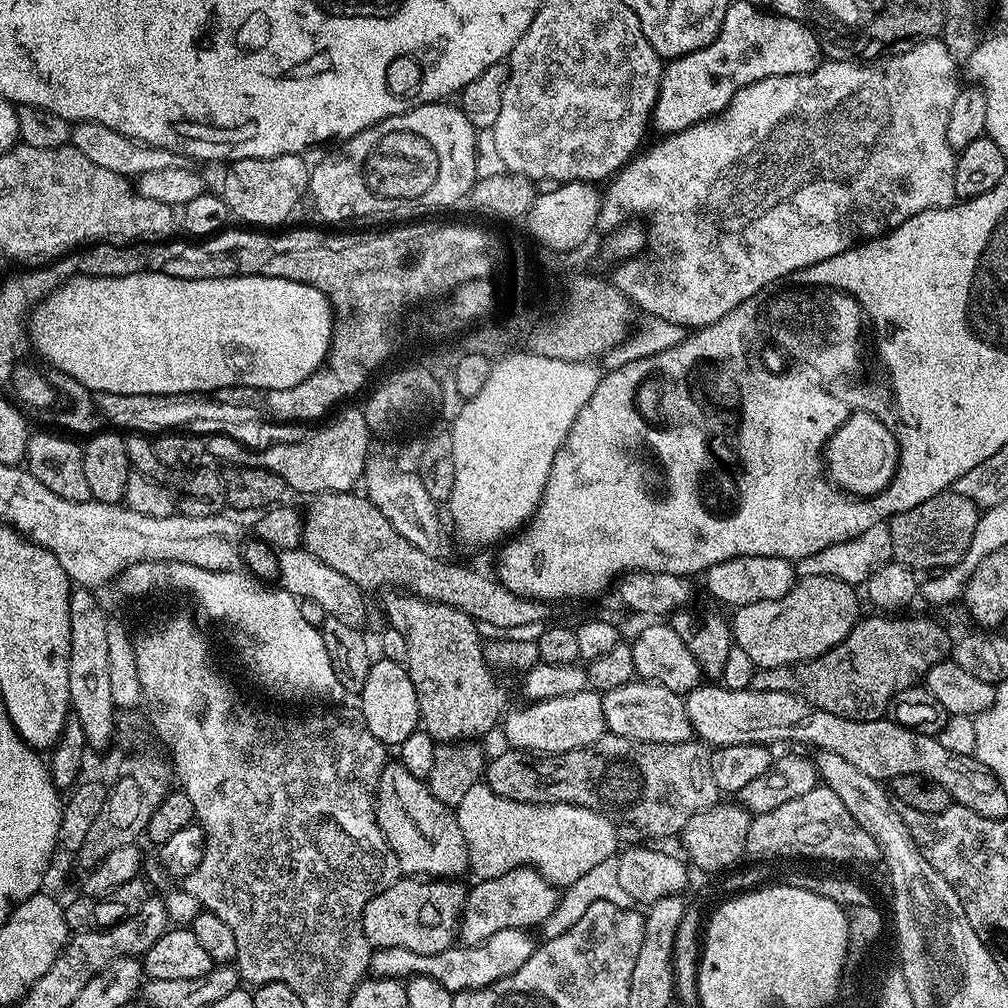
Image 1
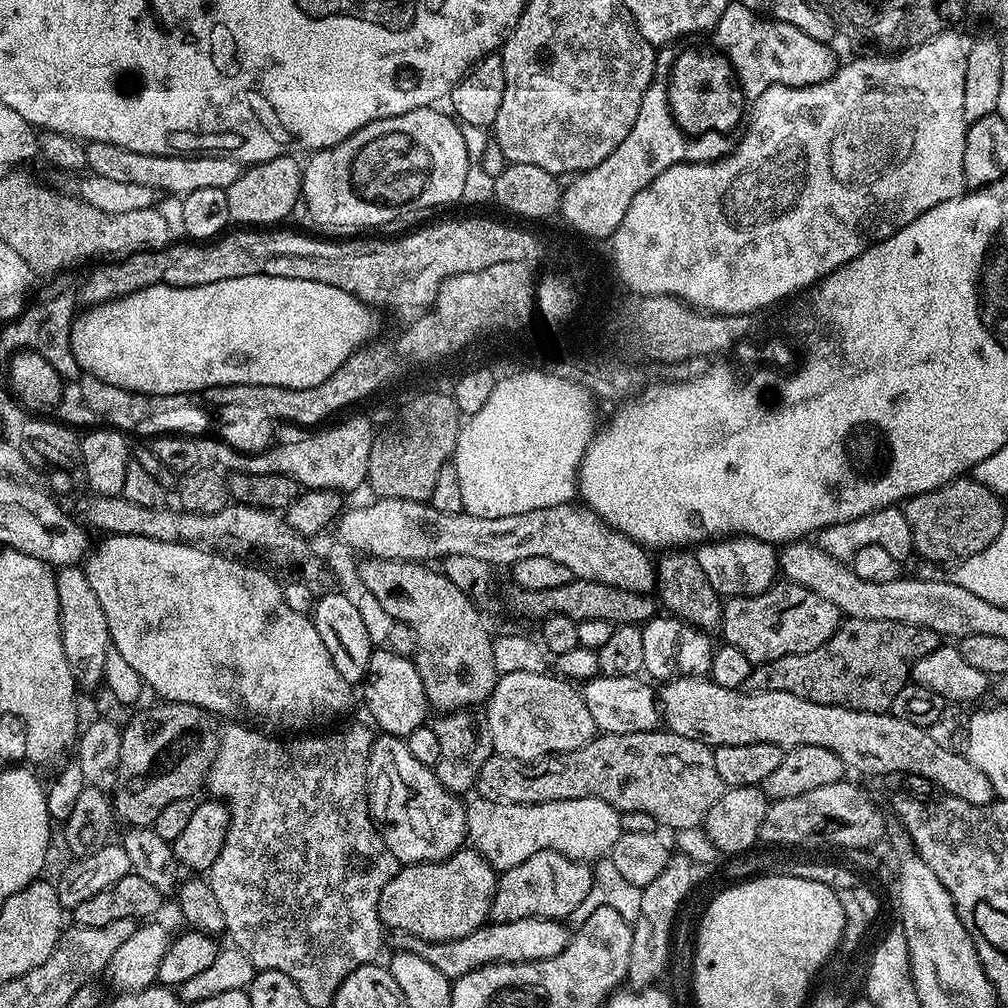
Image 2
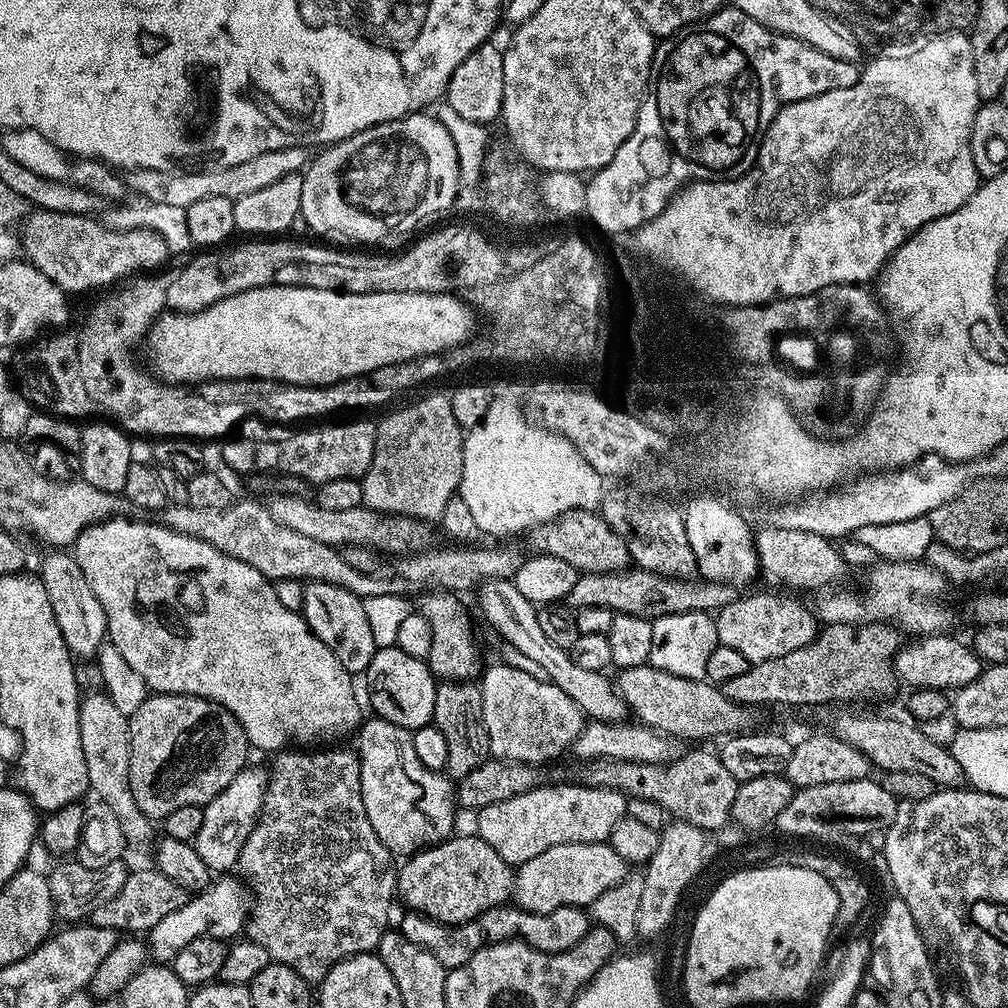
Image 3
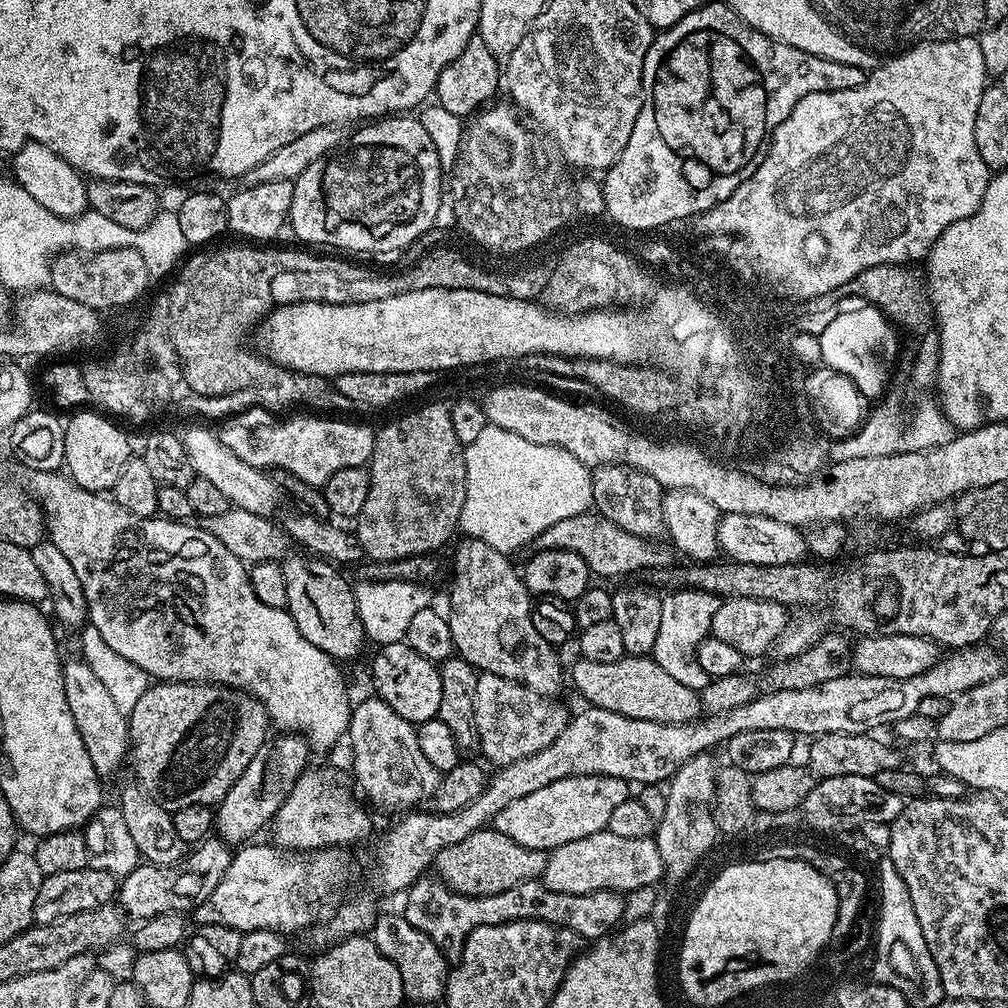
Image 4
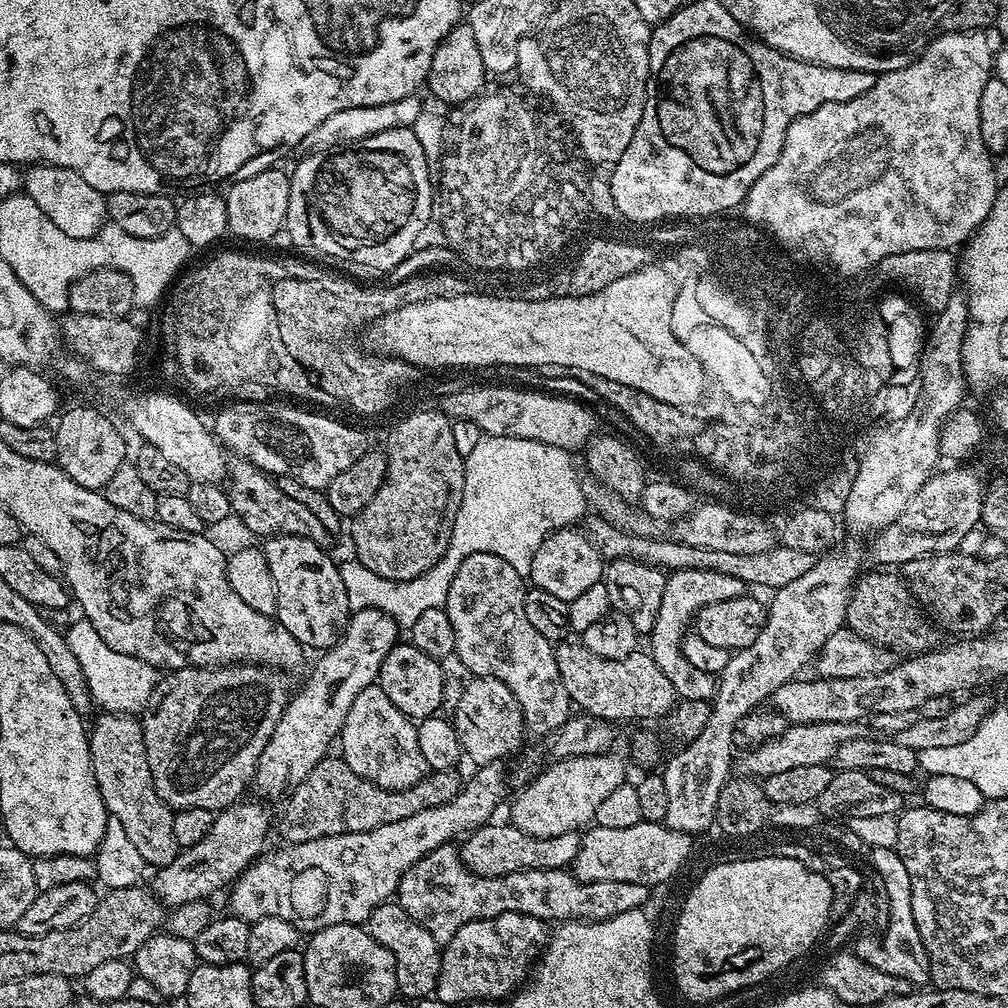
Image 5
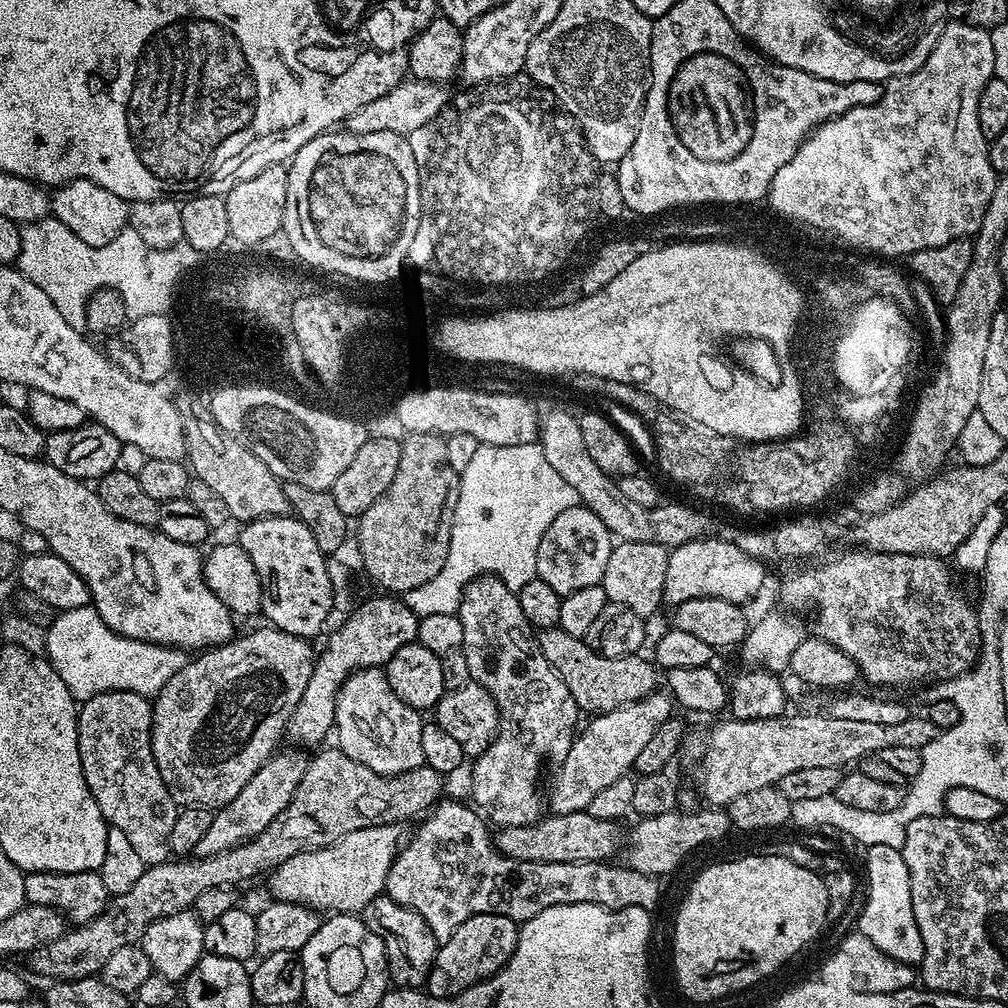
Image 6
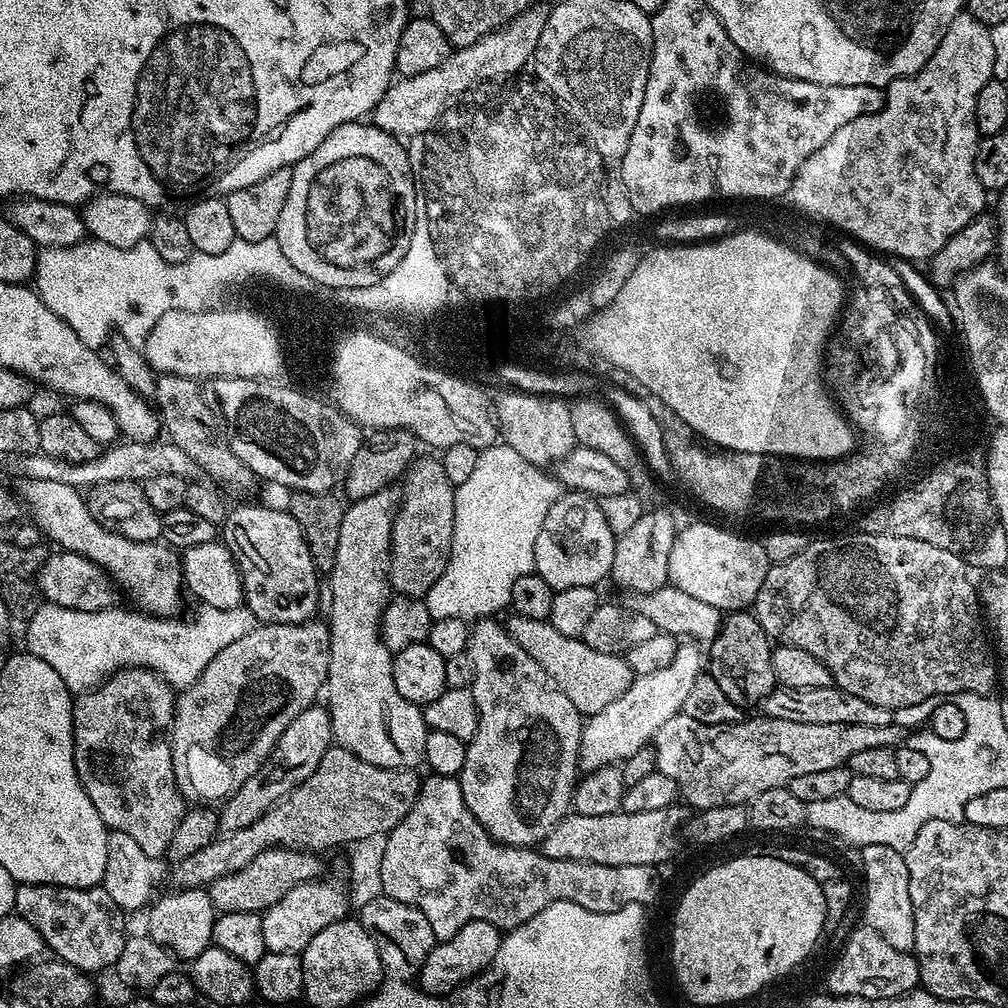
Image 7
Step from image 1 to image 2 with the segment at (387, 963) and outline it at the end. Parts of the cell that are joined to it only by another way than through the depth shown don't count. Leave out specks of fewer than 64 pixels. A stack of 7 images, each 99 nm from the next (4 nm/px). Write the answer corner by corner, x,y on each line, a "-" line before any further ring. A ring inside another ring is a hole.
531,916
518,918
518,922
489,922
466,934
466,938
457,940
427,940
414,934
398,932
391,937
391,947
398,952
418,954
418,958
430,962
430,966
434,966
442,974
446,974
448,980
453,981
462,978
462,974
470,974
472,970
478,970
487,964
521,964
554,958
554,954
562,954
562,950
566,950
569,939
570,928
564,920

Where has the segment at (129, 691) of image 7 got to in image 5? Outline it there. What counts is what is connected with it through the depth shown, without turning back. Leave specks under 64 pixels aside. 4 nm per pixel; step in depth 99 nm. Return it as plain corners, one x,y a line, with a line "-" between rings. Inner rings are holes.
104,712
96,720
96,725
91,725
88,737
90,746
90,762
94,766
94,778
98,782
98,790
108,807
108,815
118,818
130,842
134,842
138,854
142,854
145,865
153,869
164,868
174,862
176,853
181,851
178,842
174,842
174,812
162,798
158,798
158,790
154,790
154,778
150,774
150,762
146,758
146,742
142,734
142,726
135,715
127,712

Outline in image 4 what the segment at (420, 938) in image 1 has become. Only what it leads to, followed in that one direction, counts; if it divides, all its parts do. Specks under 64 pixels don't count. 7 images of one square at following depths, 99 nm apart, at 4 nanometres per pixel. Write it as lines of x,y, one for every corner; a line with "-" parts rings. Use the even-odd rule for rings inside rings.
485,826
438,853
434,872
445,886
455,892
464,896
485,896
510,890
510,886
518,886
527,880
541,879
547,861
545,849
518,846
518,842
506,838
506,834
497,832
495,827

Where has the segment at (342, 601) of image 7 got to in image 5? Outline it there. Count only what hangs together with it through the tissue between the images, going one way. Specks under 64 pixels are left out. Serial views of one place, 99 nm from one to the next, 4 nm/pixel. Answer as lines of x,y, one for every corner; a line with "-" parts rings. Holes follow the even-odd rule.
378,686
362,690
362,694
354,698
354,706
350,706
350,714
346,714
346,722
338,737
338,748
339,744
346,766
350,766
354,774
383,788
409,788
430,771
426,758
422,758
422,750
418,750
416,724
402,714

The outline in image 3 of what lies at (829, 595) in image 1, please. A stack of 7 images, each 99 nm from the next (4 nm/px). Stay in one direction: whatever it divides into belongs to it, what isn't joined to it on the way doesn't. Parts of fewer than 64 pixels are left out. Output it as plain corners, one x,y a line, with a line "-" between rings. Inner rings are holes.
756,592
753,596
737,595
734,602
719,609
714,616
721,644
738,650
749,665
782,658
798,646
806,646
816,637
818,621
815,611
796,596
783,596
780,592

